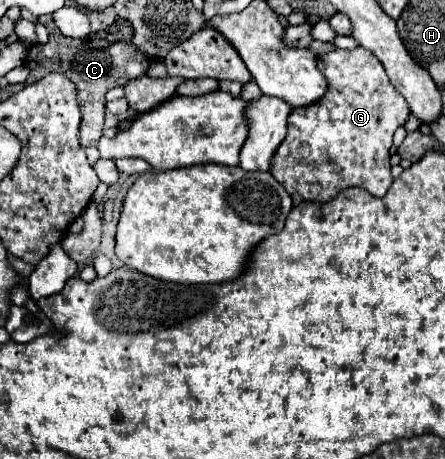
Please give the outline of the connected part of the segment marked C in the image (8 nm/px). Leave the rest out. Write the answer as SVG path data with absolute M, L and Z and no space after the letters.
M43 16L41 22L47 26L47 30L51 30L49 42L47 44L37 42L37 44L29 46L27 66L29 66L31 74L27 78L27 84L41 80L41 76L49 74L49 72L59 72L59 74L69 76L69 80L75 82L75 86L77 86L77 100L79 100L79 108L83 114L81 142L83 142L83 146L89 146L101 138L101 130L103 130L103 122L105 122L105 94L107 94L107 90L111 90L113 86L127 84L131 78L143 76L145 70L149 68L149 58L141 50L137 50L131 42L115 42L109 48L93 50L81 38L73 40L73 38L63 36L59 32L59 28L55 26L53 16Z

